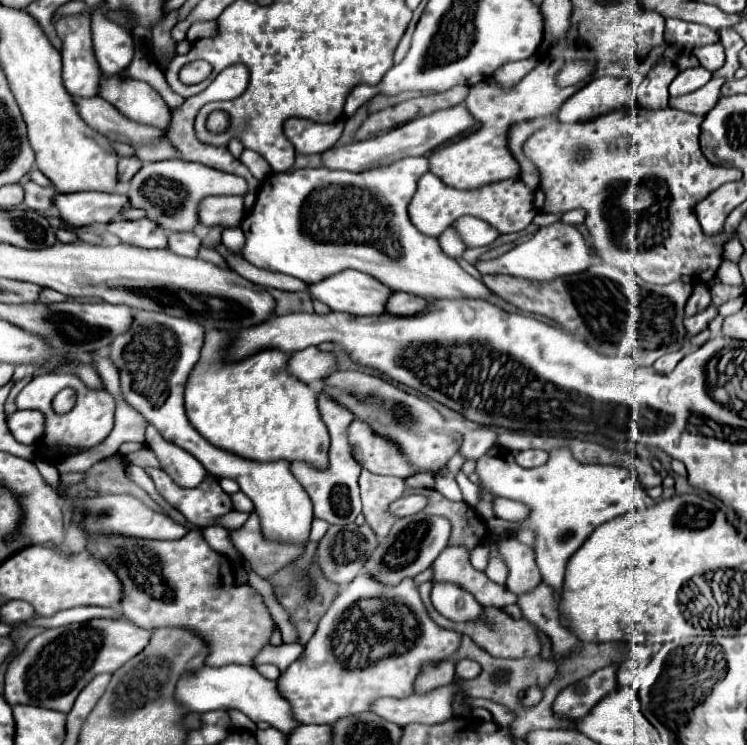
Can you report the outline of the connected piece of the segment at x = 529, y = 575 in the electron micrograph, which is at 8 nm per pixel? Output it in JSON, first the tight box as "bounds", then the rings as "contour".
{"bounds":[501,535,541,595],"contour":[[[503,535],[501,555],[509,567],[507,589],[513,591],[515,595],[531,591],[541,581],[541,573],[535,563],[533,549],[519,543],[515,535]]]}

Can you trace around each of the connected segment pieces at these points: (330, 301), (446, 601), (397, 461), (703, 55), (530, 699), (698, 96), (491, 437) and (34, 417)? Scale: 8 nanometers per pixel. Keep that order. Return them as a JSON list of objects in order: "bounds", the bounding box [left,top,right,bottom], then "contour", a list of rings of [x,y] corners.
[{"bounds":[307,271,391,315],"contour":[[[359,271],[335,273],[309,285],[307,291],[311,299],[325,303],[331,311],[351,315],[379,315],[383,313],[383,301],[391,295],[391,289]]]},{"bounds":[431,583,485,623],"contour":[[[435,583],[431,591],[431,601],[433,601],[433,607],[443,617],[451,621],[459,621],[459,623],[479,621],[485,613],[471,593],[451,583]]]},{"bounds":[349,421,415,479],"contour":[[[353,421],[349,425],[349,445],[357,463],[371,473],[395,475],[401,479],[415,473],[395,443],[371,433],[371,427],[363,421]]]},{"bounds":[695,43,725,71],"contour":[[[721,43],[707,45],[703,49],[695,49],[695,57],[707,71],[717,71],[725,63],[725,49]]]},{"bounds":[521,687,543,707],"contour":[[[529,687],[527,693],[525,693],[525,697],[521,699],[521,703],[525,707],[533,707],[533,705],[537,705],[541,701],[541,697],[543,697],[543,691],[539,687]]]},{"bounds":[669,79,725,115],"contour":[[[711,79],[705,87],[693,91],[691,95],[683,95],[683,97],[671,97],[669,105],[695,113],[695,115],[705,115],[715,101],[719,99],[719,87],[725,83],[725,79]]]},{"bounds":[459,427,497,461],"contour":[[[479,427],[479,429],[471,431],[469,435],[465,435],[459,453],[461,453],[467,461],[477,461],[483,453],[487,453],[487,449],[489,449],[495,441],[497,441],[497,433],[495,433],[491,427]]]},{"bounds":[7,409,45,445],"contour":[[[35,409],[17,411],[15,415],[7,417],[7,425],[19,443],[37,445],[45,433],[45,415]]]}]

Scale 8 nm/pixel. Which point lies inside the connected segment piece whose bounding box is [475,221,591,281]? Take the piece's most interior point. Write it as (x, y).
(559, 249)

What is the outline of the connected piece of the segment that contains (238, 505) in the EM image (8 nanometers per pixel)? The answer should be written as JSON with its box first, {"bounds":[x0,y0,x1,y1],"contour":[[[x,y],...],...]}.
{"bounds":[231,491,253,513],"contour":[[[243,491],[233,493],[231,499],[233,499],[233,507],[235,507],[237,511],[245,511],[245,513],[251,513],[251,511],[253,511],[253,503],[251,503],[251,499],[249,499]]]}

